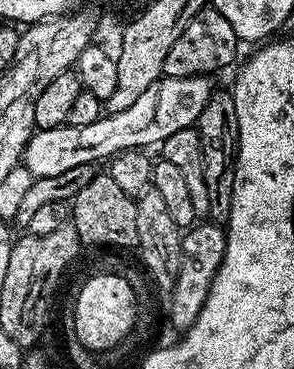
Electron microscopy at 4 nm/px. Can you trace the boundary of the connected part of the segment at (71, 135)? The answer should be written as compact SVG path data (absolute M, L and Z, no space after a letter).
M165 75L147 85L143 94L132 103L131 109L123 109L123 113L105 115L93 124L82 127L62 125L46 131L34 130L25 147L23 165L38 179L59 177L59 173L67 173L67 169L75 169L79 165L97 165L100 159L112 160L114 155L122 151L149 149L152 143L153 146L160 145L167 137L171 137L171 133L179 133L179 129L196 124L215 90L213 81L207 75Z

